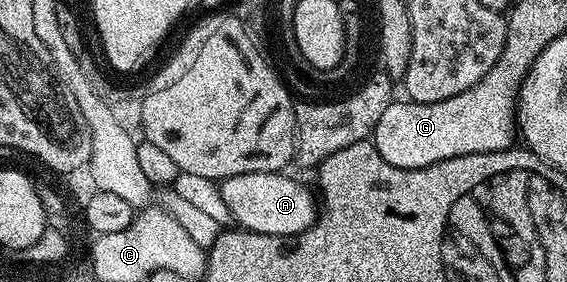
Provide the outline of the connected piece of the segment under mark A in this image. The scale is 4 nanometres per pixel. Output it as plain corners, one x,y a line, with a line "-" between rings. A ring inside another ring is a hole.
286,172
246,173
222,178
219,185
222,199
240,230
264,233
270,237
291,237
305,231
317,216
317,197
299,181
286,177

